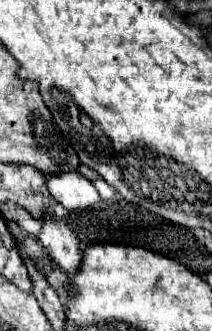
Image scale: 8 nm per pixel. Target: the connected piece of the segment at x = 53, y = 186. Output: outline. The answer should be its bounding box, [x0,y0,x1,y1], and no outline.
[47,171,101,211]

